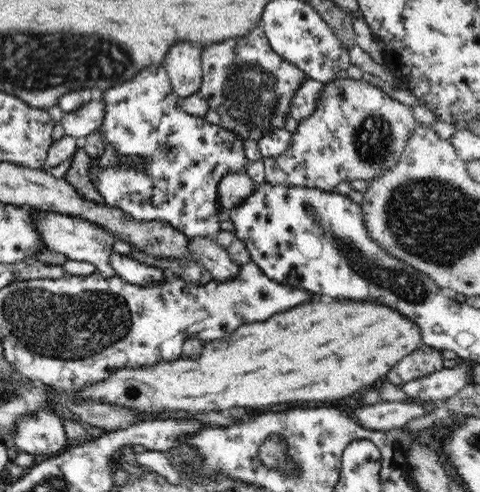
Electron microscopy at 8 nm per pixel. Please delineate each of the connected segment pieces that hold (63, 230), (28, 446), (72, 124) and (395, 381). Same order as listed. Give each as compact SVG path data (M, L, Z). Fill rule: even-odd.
M39 211L34 215L34 223L40 235L40 244L54 252L65 254L72 260L80 262L90 262L94 264L96 271L104 276L116 276L117 272L110 265L110 256L113 254L112 245L114 244L115 236L110 231L106 231L104 227L96 225L88 220L60 213L46 213Z
M38 410L17 420L13 444L19 451L53 456L66 449L68 436L61 415Z
M104 99L91 100L78 110L64 113L60 124L66 135L74 136L80 142L85 136L98 131L104 120Z
M420 343L408 356L404 356L384 377L393 385L402 385L444 369L442 351Z

